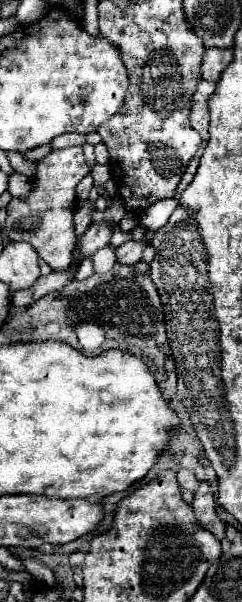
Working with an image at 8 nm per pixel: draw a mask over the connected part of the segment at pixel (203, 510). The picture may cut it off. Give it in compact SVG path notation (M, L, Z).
M202 482L192 500L194 516L202 526L206 526L206 530L210 530L218 540L222 540L224 538L224 522L218 518L214 506L216 504L214 504L212 486L208 482Z

